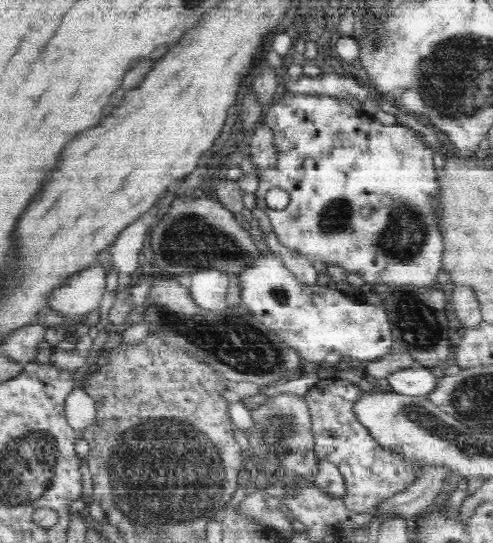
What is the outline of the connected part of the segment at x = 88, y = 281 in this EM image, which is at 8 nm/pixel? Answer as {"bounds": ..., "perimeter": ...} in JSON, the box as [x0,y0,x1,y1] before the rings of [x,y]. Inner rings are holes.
{"bounds":[48,265,106,320],"perimeter":[[[94,265],[72,273],[64,285],[48,293],[49,310],[61,313],[67,320],[93,312],[106,293],[106,272],[102,266]]]}

